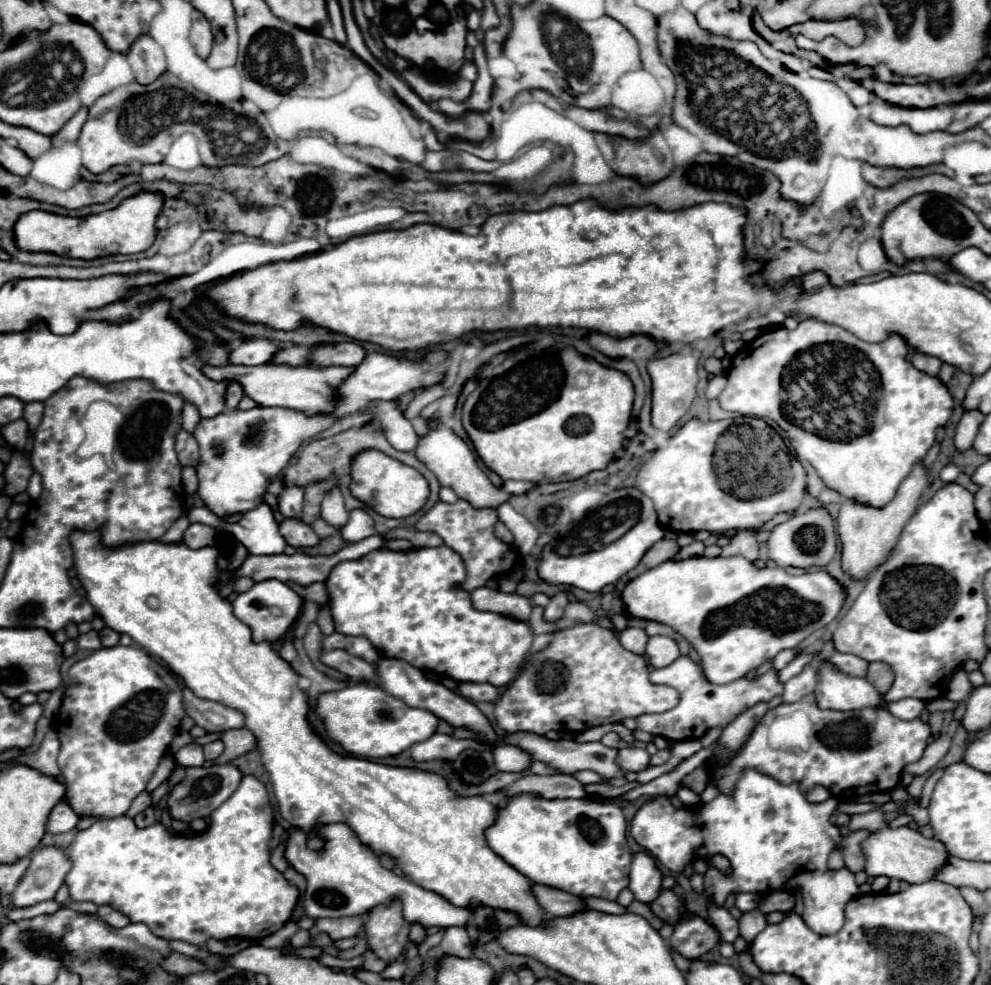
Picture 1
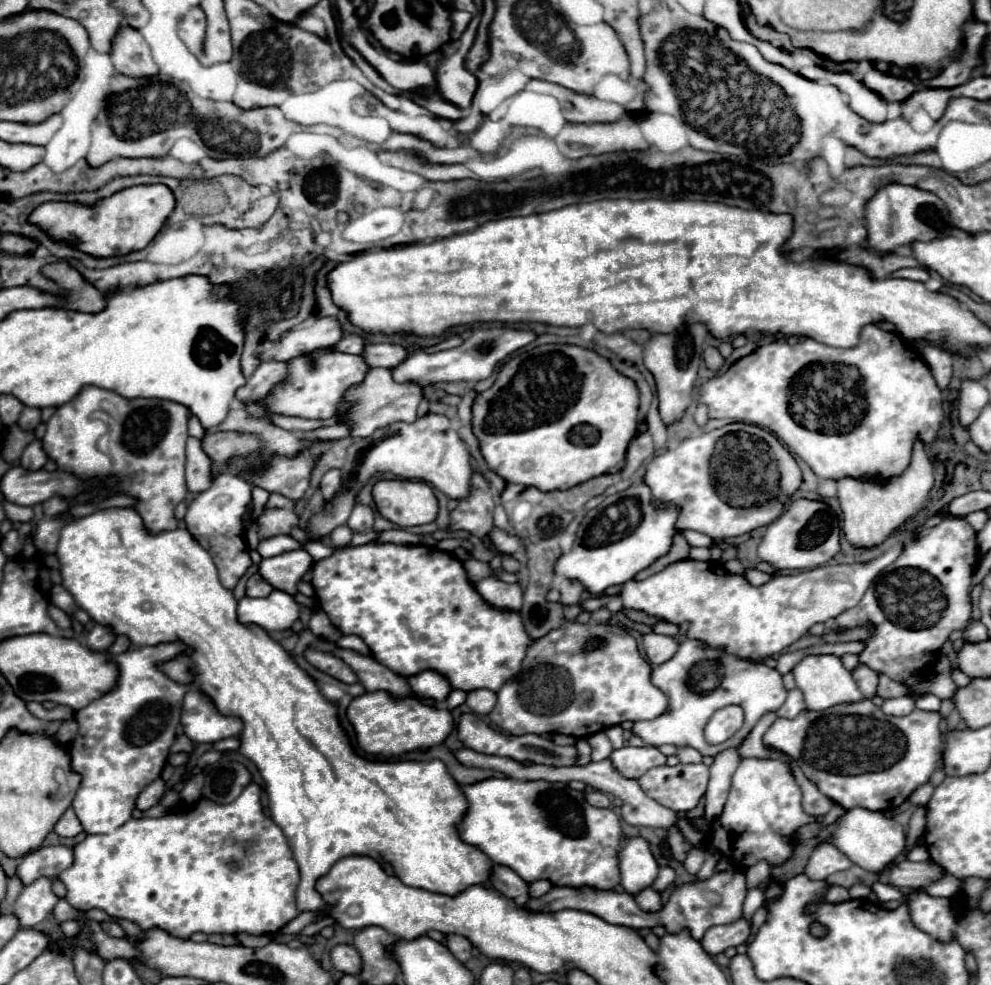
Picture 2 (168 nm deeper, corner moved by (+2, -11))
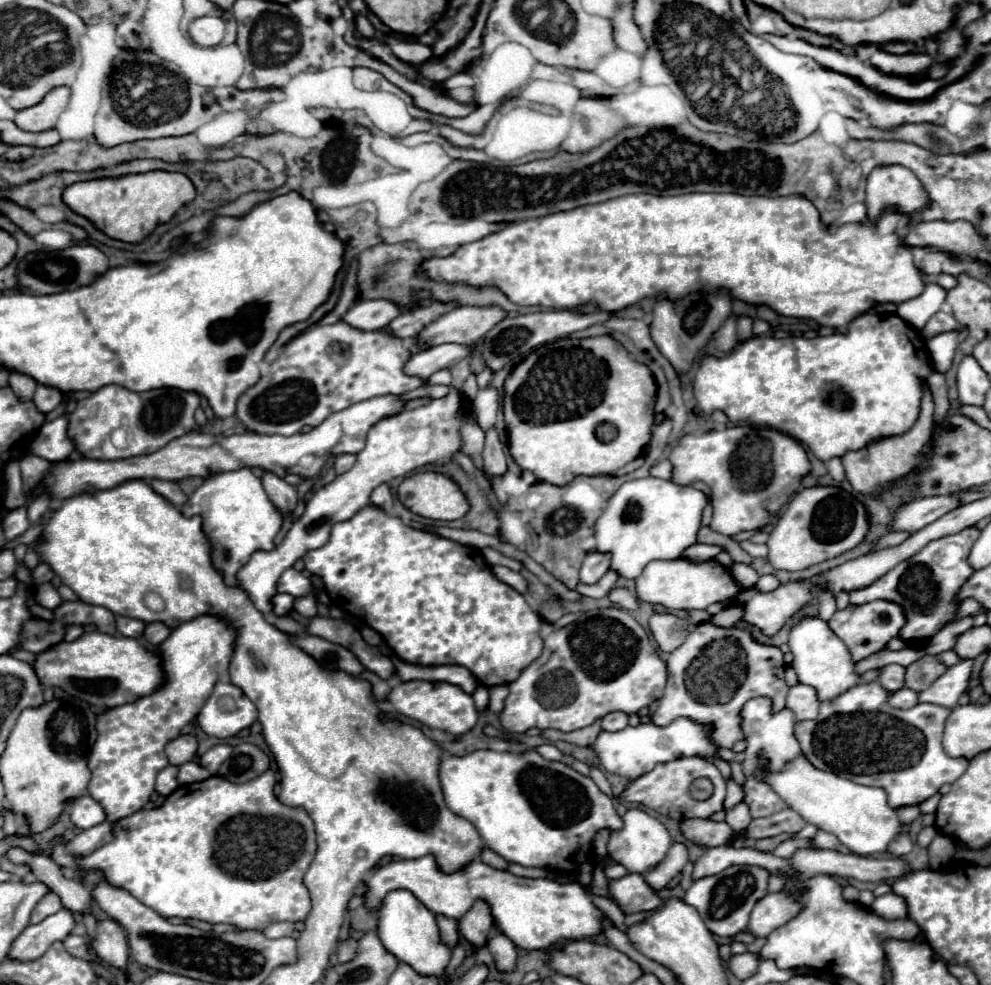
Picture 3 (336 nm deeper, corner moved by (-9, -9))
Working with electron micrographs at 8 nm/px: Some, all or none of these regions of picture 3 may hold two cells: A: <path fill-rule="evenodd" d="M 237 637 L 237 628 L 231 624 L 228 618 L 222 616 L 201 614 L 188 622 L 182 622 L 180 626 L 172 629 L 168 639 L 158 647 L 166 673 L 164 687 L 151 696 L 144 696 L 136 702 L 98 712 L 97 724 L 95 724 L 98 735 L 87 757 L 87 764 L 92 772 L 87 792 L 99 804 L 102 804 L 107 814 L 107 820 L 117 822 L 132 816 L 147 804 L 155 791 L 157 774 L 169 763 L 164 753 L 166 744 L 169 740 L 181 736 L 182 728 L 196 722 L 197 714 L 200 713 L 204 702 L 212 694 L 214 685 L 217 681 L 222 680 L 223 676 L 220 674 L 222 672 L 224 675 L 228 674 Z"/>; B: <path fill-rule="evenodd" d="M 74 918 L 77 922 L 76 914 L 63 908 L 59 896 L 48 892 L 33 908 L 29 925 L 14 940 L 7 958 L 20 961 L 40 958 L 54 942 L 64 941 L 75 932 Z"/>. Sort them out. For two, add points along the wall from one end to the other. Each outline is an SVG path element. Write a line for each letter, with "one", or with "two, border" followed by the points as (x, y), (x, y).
A: one
B: two, border (62, 907), (37, 923), (29, 924)

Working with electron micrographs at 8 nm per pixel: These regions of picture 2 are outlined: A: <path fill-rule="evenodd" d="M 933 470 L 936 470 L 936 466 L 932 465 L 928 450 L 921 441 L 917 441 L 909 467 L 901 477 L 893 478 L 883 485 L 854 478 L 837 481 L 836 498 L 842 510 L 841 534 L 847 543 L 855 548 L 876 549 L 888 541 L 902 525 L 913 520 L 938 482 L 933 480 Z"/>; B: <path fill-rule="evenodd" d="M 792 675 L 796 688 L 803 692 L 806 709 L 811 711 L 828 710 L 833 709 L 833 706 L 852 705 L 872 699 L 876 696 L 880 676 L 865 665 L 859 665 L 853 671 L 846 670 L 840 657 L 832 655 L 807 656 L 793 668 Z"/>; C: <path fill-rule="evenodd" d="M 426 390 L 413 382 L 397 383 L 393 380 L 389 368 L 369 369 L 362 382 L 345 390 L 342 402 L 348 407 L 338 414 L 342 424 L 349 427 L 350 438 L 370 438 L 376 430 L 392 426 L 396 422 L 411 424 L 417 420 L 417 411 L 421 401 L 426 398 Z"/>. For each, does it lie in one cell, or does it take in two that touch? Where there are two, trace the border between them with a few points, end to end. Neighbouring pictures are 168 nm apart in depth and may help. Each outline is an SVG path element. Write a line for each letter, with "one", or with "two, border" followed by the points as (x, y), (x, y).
A: one
B: two, border (851, 671), (853, 680), (866, 698)
C: one

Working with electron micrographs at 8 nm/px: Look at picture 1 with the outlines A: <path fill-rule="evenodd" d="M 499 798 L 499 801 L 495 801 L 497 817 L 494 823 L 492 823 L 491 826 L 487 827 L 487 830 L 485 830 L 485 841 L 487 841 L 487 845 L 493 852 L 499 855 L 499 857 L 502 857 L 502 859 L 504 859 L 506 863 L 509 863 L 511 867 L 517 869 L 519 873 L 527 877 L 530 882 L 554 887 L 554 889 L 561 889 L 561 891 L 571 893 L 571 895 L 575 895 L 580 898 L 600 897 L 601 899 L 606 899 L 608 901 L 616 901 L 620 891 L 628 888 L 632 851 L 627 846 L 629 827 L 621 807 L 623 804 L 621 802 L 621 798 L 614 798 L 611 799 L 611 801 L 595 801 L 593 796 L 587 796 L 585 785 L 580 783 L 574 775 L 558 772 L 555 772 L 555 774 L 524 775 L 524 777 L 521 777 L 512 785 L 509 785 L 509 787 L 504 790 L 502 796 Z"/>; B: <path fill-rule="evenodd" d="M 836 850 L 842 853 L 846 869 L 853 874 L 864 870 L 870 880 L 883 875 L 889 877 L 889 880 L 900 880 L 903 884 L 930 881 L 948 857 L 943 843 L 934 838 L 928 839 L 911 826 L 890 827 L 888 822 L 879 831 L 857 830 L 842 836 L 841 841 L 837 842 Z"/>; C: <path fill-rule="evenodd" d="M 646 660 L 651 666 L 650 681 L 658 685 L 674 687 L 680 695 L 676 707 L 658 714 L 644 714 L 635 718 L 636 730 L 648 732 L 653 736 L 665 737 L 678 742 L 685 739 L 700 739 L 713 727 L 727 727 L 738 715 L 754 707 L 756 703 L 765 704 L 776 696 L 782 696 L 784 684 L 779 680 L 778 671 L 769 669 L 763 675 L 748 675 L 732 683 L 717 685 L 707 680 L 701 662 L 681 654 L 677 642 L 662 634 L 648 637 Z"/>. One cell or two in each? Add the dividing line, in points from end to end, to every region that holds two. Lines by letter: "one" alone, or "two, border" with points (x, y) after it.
A: two, border (587, 796), (545, 798), (531, 792), (518, 792), (510, 794), (502, 806), (496, 806)
B: two, border (868, 832), (859, 843), (864, 858), (864, 870)
C: two, border (682, 654), (665, 666), (651, 668)

